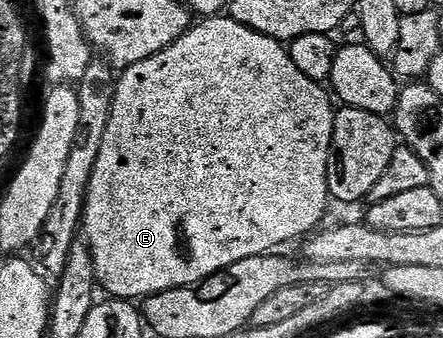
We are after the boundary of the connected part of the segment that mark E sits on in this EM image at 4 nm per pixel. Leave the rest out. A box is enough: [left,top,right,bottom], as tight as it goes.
[81,17,335,301]

